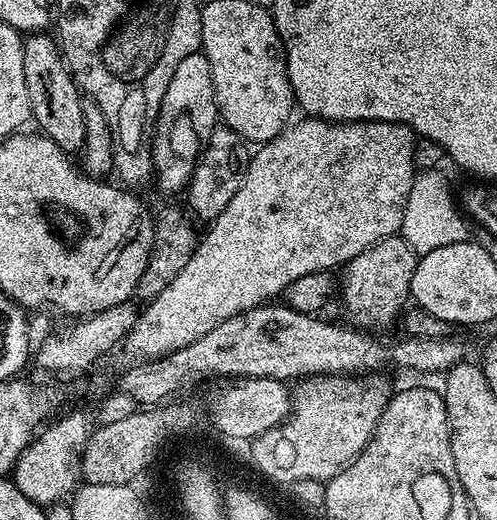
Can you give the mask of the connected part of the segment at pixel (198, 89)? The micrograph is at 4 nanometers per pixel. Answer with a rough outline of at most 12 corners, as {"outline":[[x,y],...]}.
{"outline":[[202,51],[177,66],[150,137],[154,183],[182,193],[216,127]]}

